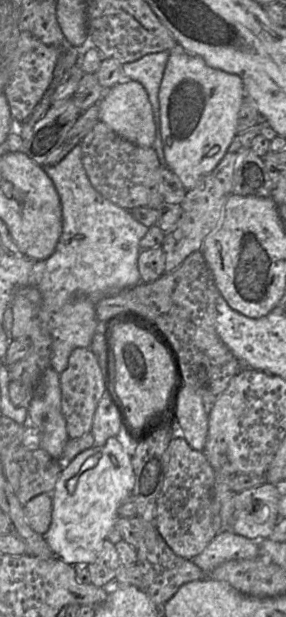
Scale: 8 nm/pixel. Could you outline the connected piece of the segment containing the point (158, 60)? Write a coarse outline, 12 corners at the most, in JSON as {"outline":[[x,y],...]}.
{"outline":[[170,51],[121,64],[122,81],[137,81],[152,106],[152,148],[166,166],[160,134],[159,89]]}

